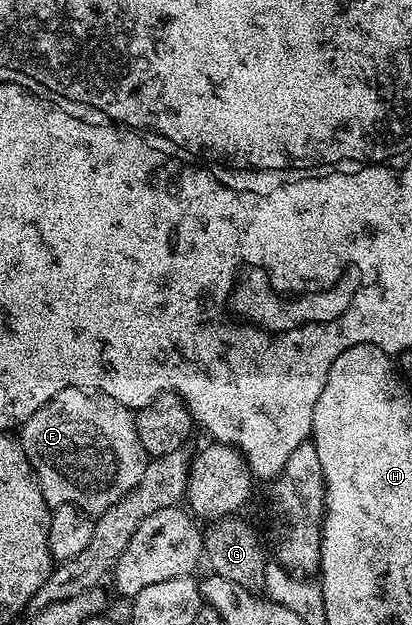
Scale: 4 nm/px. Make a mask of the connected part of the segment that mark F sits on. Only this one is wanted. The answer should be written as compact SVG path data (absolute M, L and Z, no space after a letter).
M64 389L63 391L59 391L59 395L55 395L47 403L43 403L43 407L39 407L39 411L35 411L35 415L31 415L24 421L19 429L19 440L23 451L27 455L27 459L31 463L33 473L37 477L39 487L43 491L45 502L50 507L74 505L77 509L82 509L83 512L90 515L100 515L115 503L119 503L119 499L123 495L130 493L139 483L139 479L143 479L143 471L147 464L147 454L143 443L139 443L139 431L135 427L134 410L123 407L115 399L111 399L107 395L88 389Z

